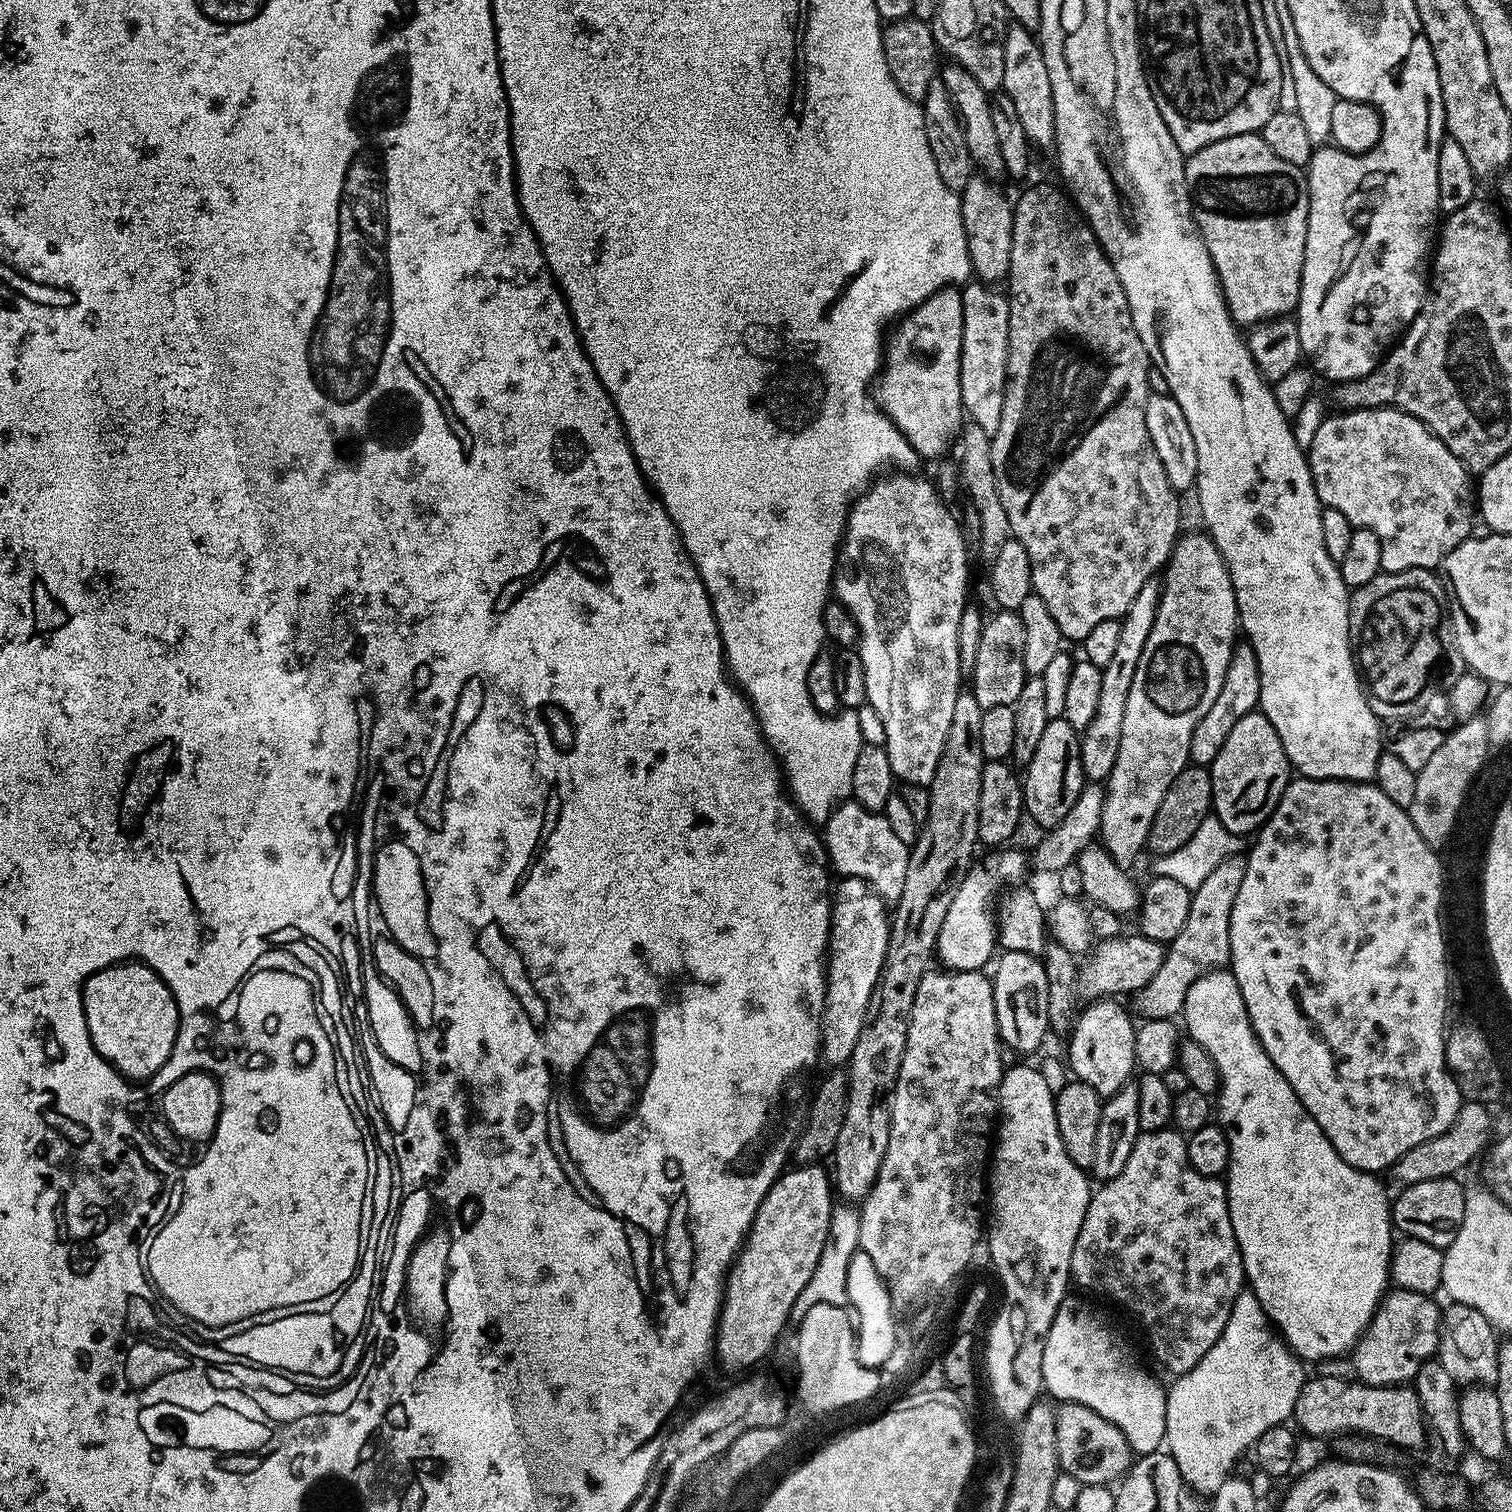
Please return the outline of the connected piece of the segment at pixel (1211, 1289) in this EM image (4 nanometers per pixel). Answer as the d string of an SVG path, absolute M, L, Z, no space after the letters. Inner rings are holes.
M1171 1127L1163 1128L1157 1132L1141 1132L1140 1137L1134 1142L1134 1150L1130 1150L1130 1158L1126 1158L1126 1166L1122 1166L1122 1174L1113 1180L1105 1180L1092 1193L1091 1200L1088 1201L1086 1218L1082 1218L1082 1230L1078 1230L1078 1242L1074 1242L1074 1254L1070 1254L1071 1279L1076 1280L1084 1288L1089 1288L1092 1292L1101 1292L1104 1296L1109 1296L1116 1304L1121 1304L1138 1323L1144 1327L1144 1332L1148 1335L1148 1344L1152 1347L1152 1352L1156 1355L1156 1360L1165 1368L1172 1372L1173 1377L1189 1372L1222 1338L1222 1330L1226 1330L1226 1322L1230 1318L1230 1310L1238 1298L1238 1294L1245 1287L1244 1263L1238 1242L1234 1238L1234 1226L1230 1222L1228 1213L1228 1190L1223 1179L1215 1176L1203 1176L1190 1166L1188 1157L1188 1141L1179 1131Z

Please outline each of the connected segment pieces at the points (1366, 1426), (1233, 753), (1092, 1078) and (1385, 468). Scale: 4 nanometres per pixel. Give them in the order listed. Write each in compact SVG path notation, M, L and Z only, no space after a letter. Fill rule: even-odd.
M1316 1376L1305 1379L1302 1390L1298 1390L1298 1402L1292 1411L1295 1427L1301 1433L1308 1436L1336 1436L1343 1437L1345 1434L1363 1434L1377 1441L1389 1440L1400 1448L1420 1448L1426 1440L1426 1425L1424 1423L1424 1411L1420 1405L1420 1399L1412 1386L1370 1386L1361 1384L1355 1379L1343 1380L1340 1376Z
M1259 710L1246 714L1230 729L1210 771L1211 811L1226 830L1242 837L1255 833L1269 820L1290 779L1290 765L1286 750L1282 750L1282 738L1278 738L1278 730L1270 726L1270 718Z
M1101 997L1089 1001L1079 1011L1068 1038L1066 1062L1069 1071L1077 1080L1084 1081L1102 1098L1114 1095L1135 1073L1134 1038L1136 1026L1117 999ZM1073 1071L1073 1072L1072 1072Z
M1353 408L1351 410L1340 410L1337 413L1337 416L1325 415L1322 426L1318 426L1318 434L1314 434L1314 442L1306 449L1308 465L1312 471L1312 481L1316 487L1321 505L1325 508L1339 510L1343 516L1350 518L1353 528L1374 530L1374 534L1378 534L1378 538L1382 542L1383 571L1401 572L1411 568L1432 570L1443 565L1446 554L1450 554L1450 550L1454 550L1454 546L1458 546L1473 535L1474 480L1468 469L1465 468L1464 463L1422 421L1399 408Z

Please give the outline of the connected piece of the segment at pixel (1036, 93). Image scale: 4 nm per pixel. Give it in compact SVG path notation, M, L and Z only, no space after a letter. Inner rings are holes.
M1015 22L1009 23L1006 46L1002 50L1002 88L1014 102L1022 130L1033 145L1051 149L1056 142L1056 123L1054 122L1054 90L1050 90L1050 74L1046 70L1046 58L1040 49L1040 41L1029 29Z

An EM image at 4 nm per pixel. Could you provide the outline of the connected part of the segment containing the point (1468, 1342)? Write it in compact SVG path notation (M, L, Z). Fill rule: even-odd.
M1449 1303L1442 1312L1440 1325L1440 1365L1450 1373L1460 1386L1492 1386L1498 1378L1498 1333L1492 1323L1478 1310L1465 1304ZM1497 1339L1497 1340L1496 1340Z

